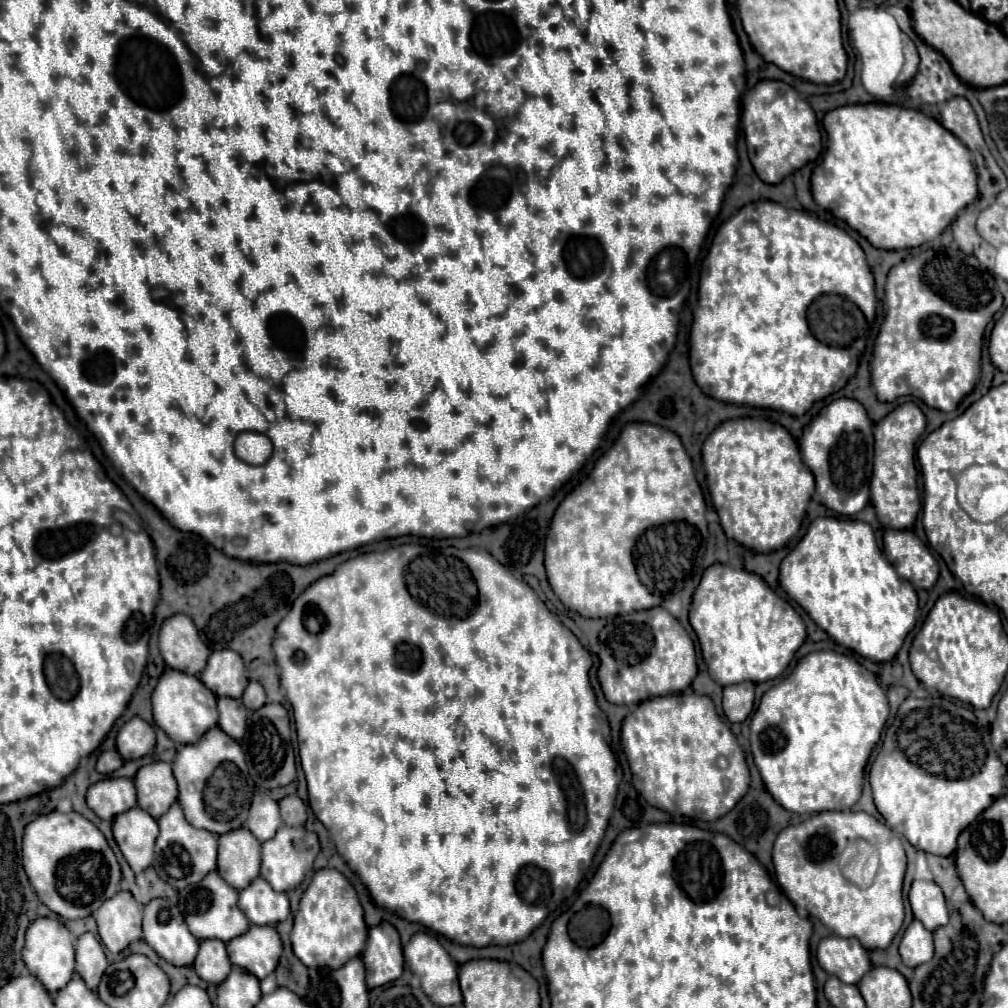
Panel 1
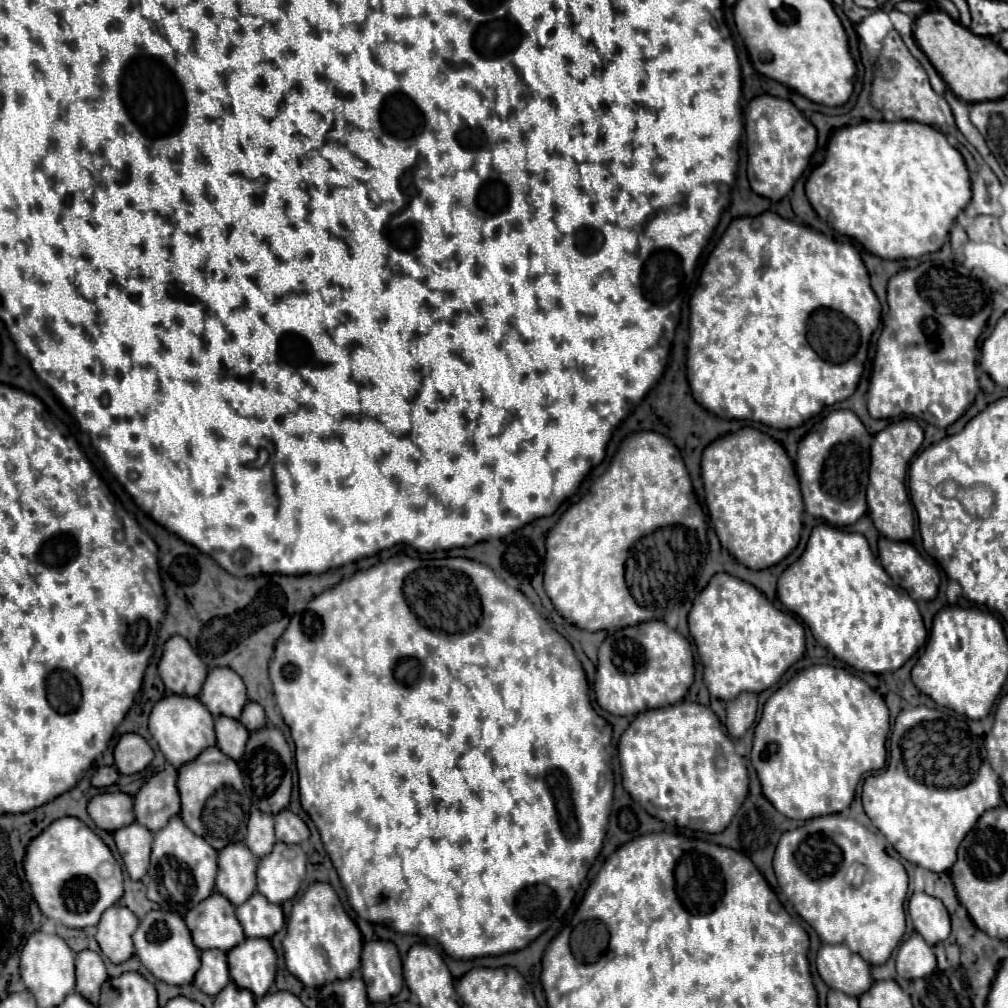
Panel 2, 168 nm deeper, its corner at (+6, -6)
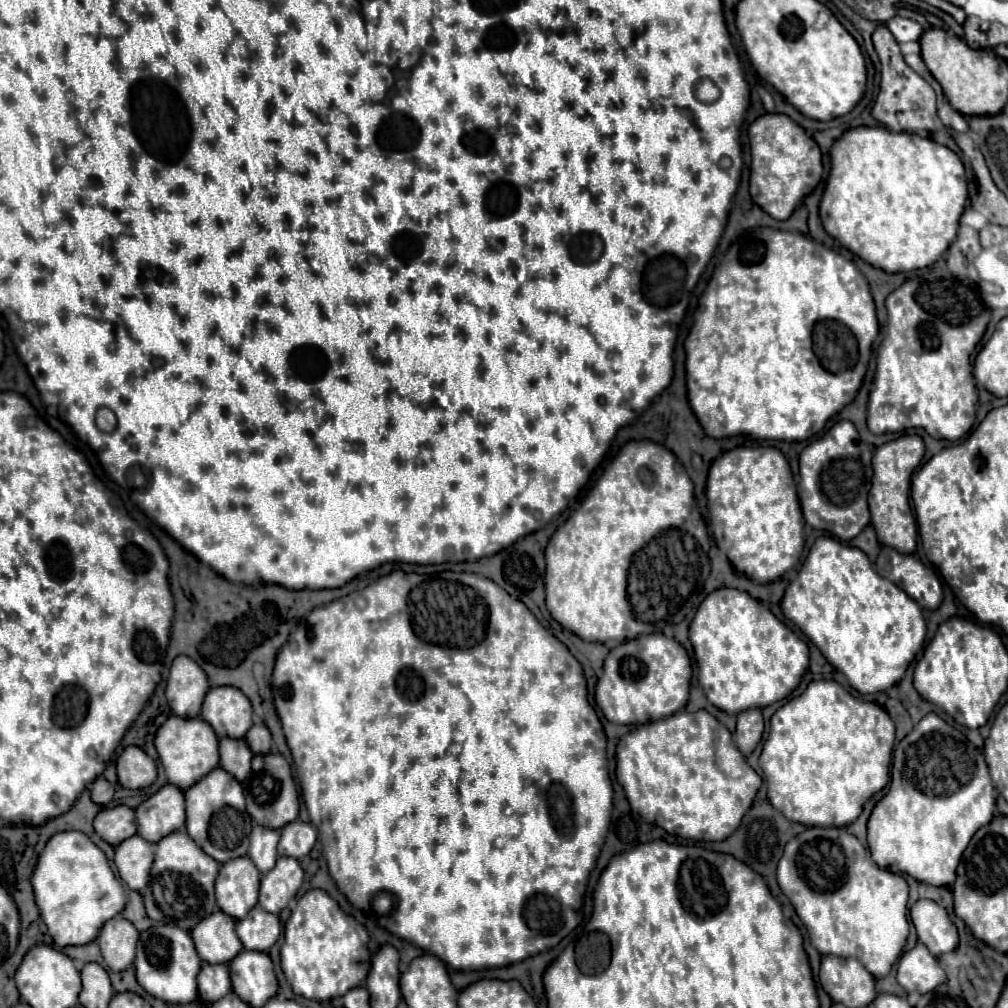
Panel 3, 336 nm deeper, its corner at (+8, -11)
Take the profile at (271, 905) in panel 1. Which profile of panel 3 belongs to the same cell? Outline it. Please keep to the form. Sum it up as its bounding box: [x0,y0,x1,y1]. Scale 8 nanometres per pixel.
[235,906,281,952]

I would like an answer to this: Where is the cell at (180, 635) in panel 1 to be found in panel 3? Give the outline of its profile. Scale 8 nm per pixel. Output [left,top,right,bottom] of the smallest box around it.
[165,656,207,718]

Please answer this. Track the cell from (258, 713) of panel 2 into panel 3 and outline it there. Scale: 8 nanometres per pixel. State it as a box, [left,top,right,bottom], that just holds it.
[245,724,271,754]

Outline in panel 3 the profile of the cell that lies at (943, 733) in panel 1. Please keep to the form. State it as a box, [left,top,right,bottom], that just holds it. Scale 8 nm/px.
[867,712,995,886]

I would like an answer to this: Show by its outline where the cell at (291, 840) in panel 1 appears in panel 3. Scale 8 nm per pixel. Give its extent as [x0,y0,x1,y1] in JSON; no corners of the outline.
[259,856,303,914]

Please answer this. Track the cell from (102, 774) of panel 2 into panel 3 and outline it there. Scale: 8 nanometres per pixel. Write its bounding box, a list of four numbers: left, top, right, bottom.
[91,776,115,804]

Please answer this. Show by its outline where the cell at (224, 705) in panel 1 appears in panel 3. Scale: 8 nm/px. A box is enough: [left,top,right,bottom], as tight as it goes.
[219,738,253,782]

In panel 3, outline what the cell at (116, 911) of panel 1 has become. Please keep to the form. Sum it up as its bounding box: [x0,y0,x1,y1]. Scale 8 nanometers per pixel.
[97,914,139,972]

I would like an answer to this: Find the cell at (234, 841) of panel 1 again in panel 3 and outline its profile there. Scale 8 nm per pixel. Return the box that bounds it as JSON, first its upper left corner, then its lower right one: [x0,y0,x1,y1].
[215,856,259,920]

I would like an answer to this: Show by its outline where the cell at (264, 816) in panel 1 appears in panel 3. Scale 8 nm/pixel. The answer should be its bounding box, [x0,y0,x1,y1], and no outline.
[247,824,279,874]

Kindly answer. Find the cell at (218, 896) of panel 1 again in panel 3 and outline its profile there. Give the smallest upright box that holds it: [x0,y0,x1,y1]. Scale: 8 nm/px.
[191,910,243,964]

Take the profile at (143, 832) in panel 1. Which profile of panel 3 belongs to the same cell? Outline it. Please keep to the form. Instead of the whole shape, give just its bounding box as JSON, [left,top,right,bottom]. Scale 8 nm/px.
[115,836,153,890]

